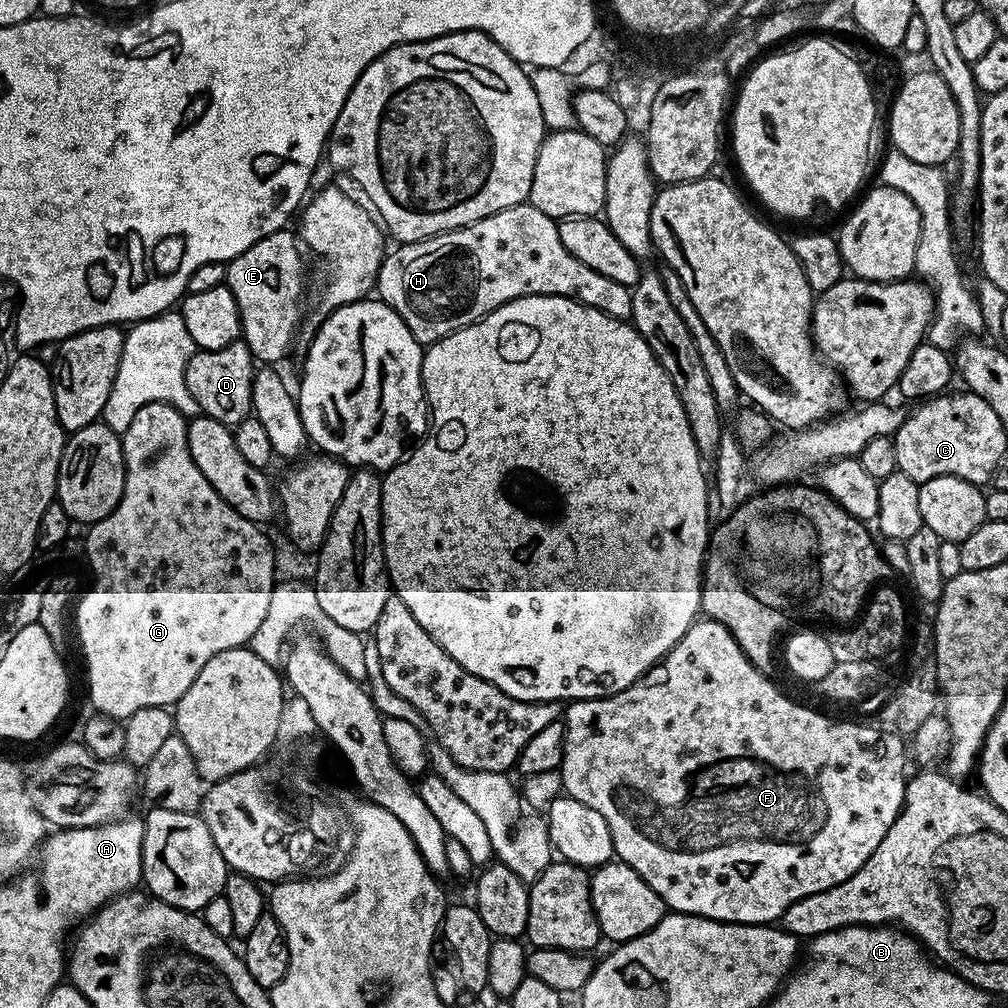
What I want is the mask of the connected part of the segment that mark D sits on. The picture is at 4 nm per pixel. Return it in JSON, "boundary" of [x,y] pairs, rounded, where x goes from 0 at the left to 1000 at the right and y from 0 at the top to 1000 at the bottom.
{"boundary":[[[237,336],[228,343],[220,343],[220,347],[195,347],[190,350],[188,359],[185,359],[185,387],[188,387],[188,395],[196,399],[201,412],[212,415],[216,419],[227,423],[239,421],[250,407],[250,371],[252,368],[252,354]]]}

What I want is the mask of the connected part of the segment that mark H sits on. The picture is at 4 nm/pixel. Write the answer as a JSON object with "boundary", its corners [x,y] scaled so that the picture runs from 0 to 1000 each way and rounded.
{"boundary":[[[527,200],[506,204],[449,230],[440,230],[411,242],[397,242],[394,247],[394,250],[386,249],[382,253],[377,271],[373,273],[372,289],[376,297],[401,316],[411,335],[421,343],[438,337],[450,327],[466,323],[479,313],[486,313],[499,299],[531,291],[563,290],[564,293],[582,298],[585,303],[601,308],[610,317],[622,318],[627,313],[624,283],[618,277],[610,278],[610,273],[593,272],[593,268],[585,268],[581,260],[573,260],[573,256],[569,256],[569,252],[558,244],[553,219],[538,212],[538,208],[534,208]]]}

